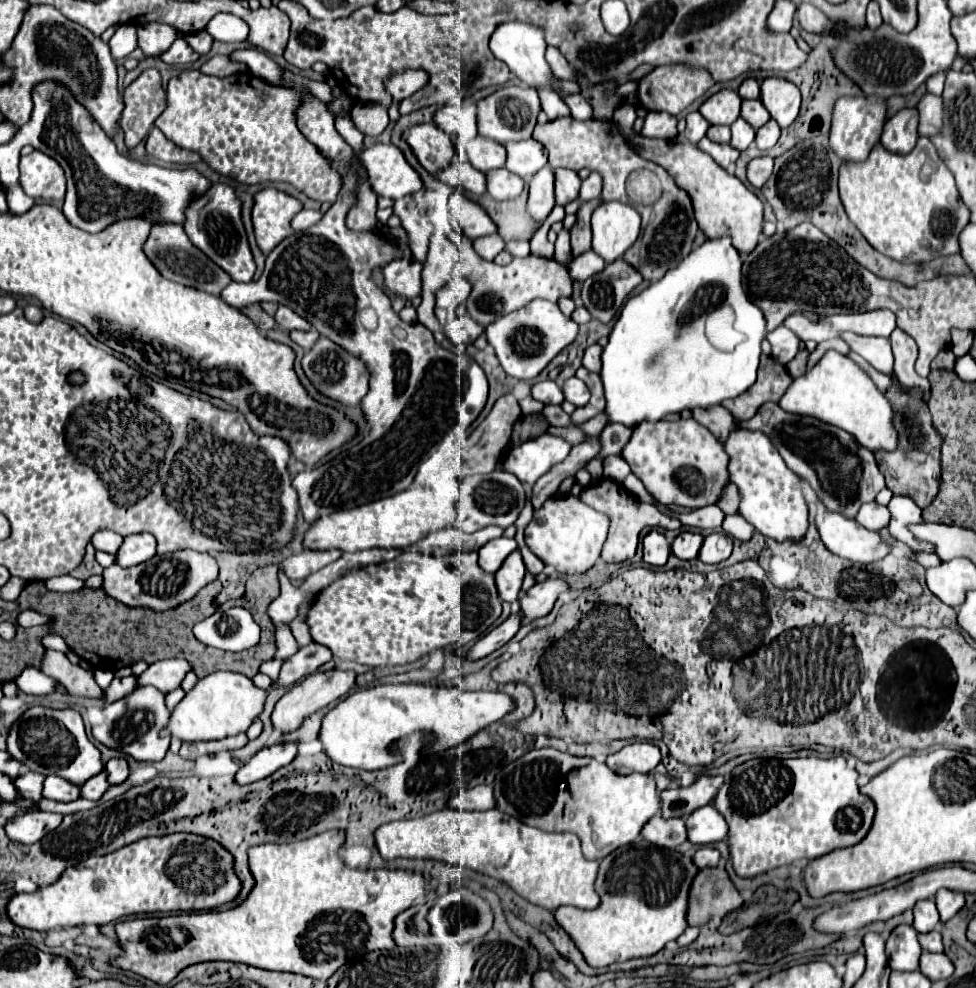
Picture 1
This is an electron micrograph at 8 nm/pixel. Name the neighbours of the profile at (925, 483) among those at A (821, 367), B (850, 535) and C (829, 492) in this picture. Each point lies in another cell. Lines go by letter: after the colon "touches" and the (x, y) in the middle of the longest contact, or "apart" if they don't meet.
A: touches (892, 425)
B: apart
C: touches (879, 469)

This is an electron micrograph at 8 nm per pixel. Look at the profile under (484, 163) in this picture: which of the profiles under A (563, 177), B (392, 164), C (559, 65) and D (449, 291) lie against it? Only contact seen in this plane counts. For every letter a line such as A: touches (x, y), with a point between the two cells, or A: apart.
A: apart
B: apart
C: apart
D: apart

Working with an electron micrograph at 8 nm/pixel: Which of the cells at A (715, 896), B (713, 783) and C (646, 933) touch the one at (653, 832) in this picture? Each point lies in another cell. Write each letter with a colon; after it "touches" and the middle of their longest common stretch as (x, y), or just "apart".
A: apart
B: touches (671, 817)
C: touches (655, 845)

